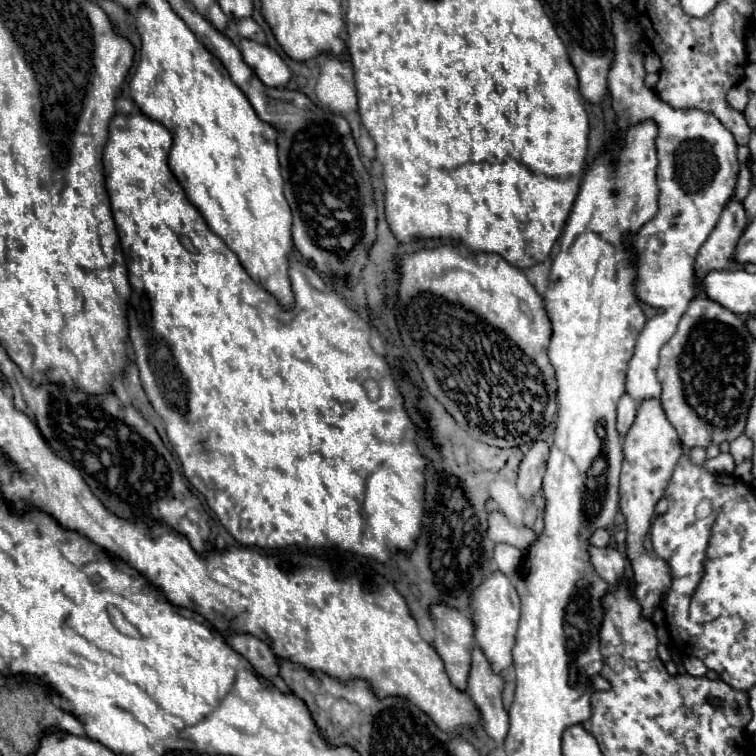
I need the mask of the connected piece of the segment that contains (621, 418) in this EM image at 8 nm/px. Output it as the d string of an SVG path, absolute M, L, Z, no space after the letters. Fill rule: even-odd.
M624 395L618 403L618 433L624 437L628 433L628 429L632 427L634 419L636 419L636 411L638 411L638 403Z

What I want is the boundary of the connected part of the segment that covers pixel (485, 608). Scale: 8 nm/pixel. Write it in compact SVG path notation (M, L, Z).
M492 571L488 573L478 587L470 593L470 607L472 607L472 621L474 621L474 639L478 647L484 651L484 655L490 659L492 669L496 673L504 671L512 663L512 647L514 647L514 635L520 619L520 599L510 583L510 579L500 573Z

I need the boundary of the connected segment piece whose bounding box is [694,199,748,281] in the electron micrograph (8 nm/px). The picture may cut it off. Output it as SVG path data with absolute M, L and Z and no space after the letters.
M730 201L728 207L724 207L718 225L706 239L706 243L700 247L694 263L694 273L702 281L706 273L718 271L718 269L728 269L730 263L734 261L734 251L736 243L746 227L748 219L744 213L742 203Z

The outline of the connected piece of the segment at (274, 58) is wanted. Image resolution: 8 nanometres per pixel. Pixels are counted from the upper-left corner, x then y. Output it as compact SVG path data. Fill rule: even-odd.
M242 39L240 51L248 67L252 67L252 71L260 77L264 85L284 87L288 83L290 69L274 49L270 49L268 45L256 43L252 39Z

